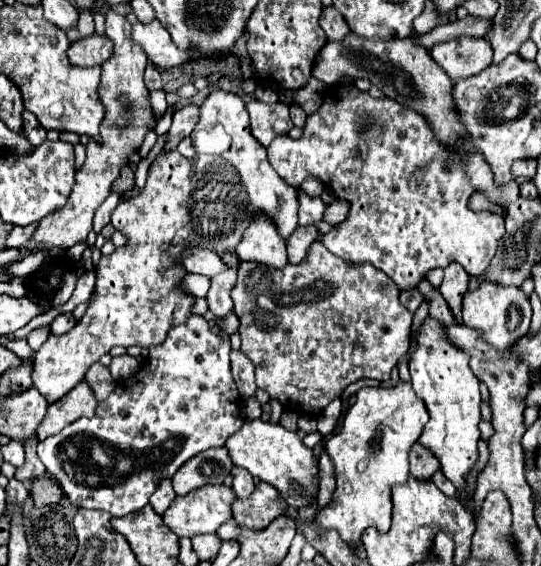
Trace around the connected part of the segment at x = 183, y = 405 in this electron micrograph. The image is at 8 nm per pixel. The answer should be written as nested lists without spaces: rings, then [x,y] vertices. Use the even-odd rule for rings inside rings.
[[[190,315],[182,325],[170,329],[162,345],[148,349],[148,357],[134,377],[114,385],[114,391],[98,403],[92,419],[82,417],[64,427],[58,435],[38,443],[40,461],[50,475],[58,477],[64,493],[74,505],[102,509],[116,517],[136,513],[148,505],[162,477],[174,477],[196,453],[222,447],[226,439],[242,427],[240,395],[230,373],[230,335],[224,331],[220,333],[222,337],[214,335],[204,317]]]

